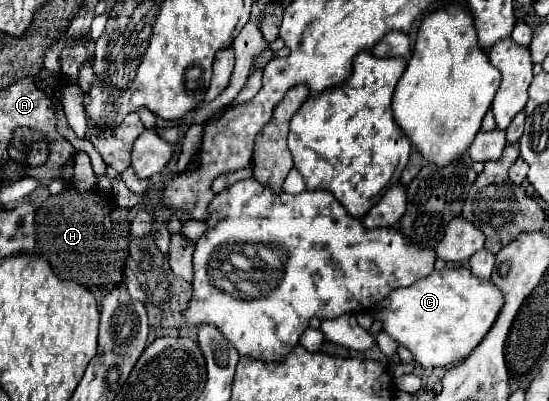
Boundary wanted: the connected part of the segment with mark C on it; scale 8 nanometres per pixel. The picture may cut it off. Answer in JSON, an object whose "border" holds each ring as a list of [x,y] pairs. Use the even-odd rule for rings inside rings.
{"border":[[[443,268],[433,270],[427,278],[421,278],[407,288],[393,290],[393,294],[383,300],[383,308],[373,312],[373,318],[383,320],[383,332],[387,332],[395,342],[409,348],[417,364],[421,364],[423,368],[435,368],[463,362],[481,344],[485,332],[489,332],[493,322],[497,320],[501,306],[503,294],[501,290],[497,290],[497,286],[493,286],[491,280],[477,278],[469,268]]]}

